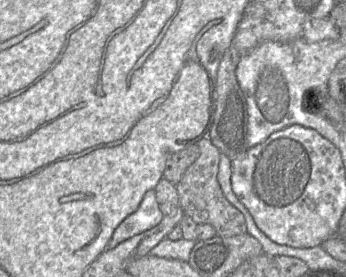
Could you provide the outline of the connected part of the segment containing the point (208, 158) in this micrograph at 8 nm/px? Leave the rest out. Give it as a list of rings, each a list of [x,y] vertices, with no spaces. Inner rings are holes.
[[[208,137],[197,142],[197,146],[198,158],[176,185],[179,207],[184,215],[192,218],[197,224],[212,225],[218,236],[230,237],[247,233],[244,215],[226,199],[217,180],[220,151]]]

